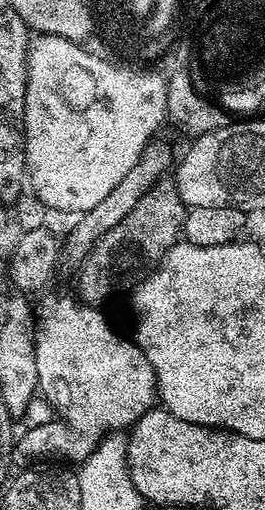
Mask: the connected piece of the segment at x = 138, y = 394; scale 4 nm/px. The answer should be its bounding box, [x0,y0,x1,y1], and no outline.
[18,298,158,454]

